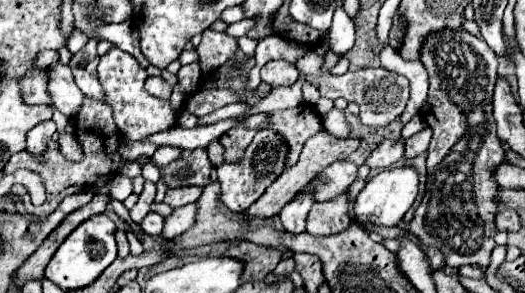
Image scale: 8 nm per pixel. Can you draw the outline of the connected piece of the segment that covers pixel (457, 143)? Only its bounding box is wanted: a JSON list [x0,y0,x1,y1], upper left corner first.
[410,29,504,271]

